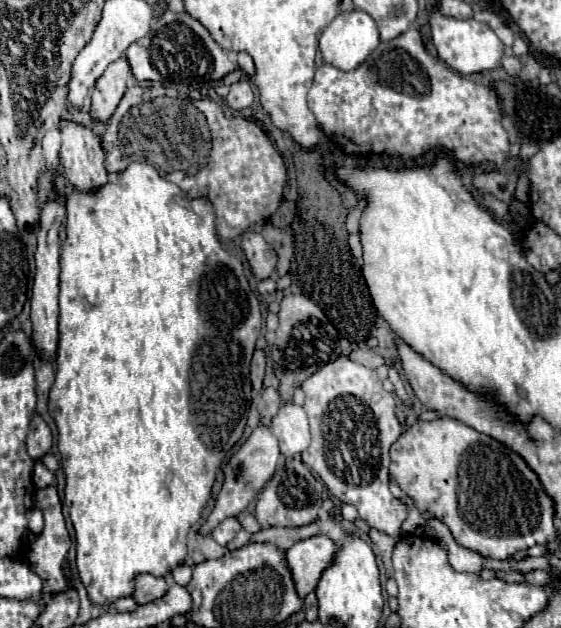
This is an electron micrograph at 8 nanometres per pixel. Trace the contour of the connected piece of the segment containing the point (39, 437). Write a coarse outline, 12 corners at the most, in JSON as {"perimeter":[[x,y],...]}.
{"perimeter":[[39,415],[27,435],[27,453],[39,461],[51,451],[51,429]]}

